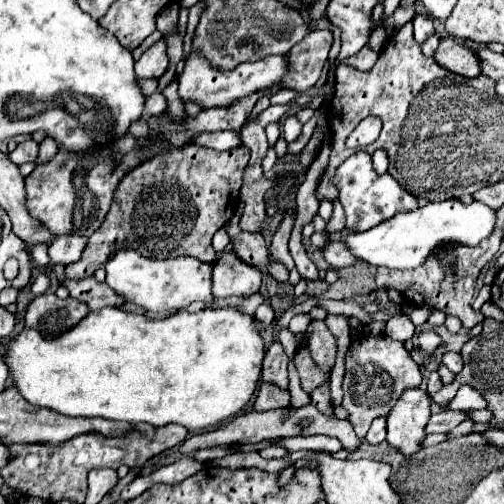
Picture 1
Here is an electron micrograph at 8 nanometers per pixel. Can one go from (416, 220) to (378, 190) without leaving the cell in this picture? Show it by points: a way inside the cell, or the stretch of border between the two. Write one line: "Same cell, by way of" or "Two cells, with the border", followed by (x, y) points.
Two cells, with the border (350, 232), (369, 230), (383, 221), (391, 220), (397, 213), (416, 211), (420, 207)

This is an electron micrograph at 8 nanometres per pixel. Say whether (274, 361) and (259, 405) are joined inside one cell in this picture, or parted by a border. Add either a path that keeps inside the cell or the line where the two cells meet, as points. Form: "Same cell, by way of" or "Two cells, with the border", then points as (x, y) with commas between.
Two cells, with the border (262, 382), (273, 383), (273, 385), (276, 385), (280, 390), (288, 391)

